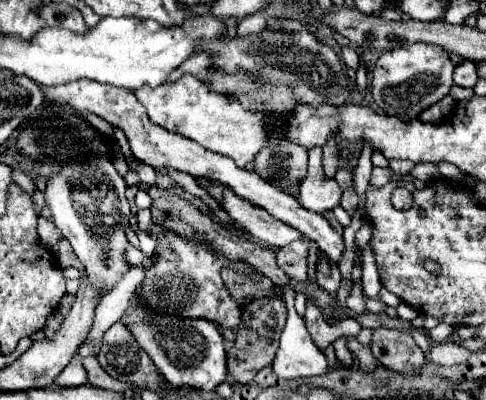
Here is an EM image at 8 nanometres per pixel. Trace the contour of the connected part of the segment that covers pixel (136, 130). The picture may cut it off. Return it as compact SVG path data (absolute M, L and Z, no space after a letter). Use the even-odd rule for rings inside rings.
M77 79L71 83L63 83L63 85L39 85L41 93L45 95L47 101L57 103L57 105L69 105L71 109L85 113L97 113L99 117L103 117L105 121L109 121L111 125L117 125L123 129L123 133L129 139L131 151L133 155L155 167L173 167L177 171L185 171L193 177L207 177L211 181L219 181L227 187L231 187L239 197L251 201L257 207L263 207L267 213L271 213L273 217L277 217L279 221L291 225L293 229L297 229L299 233L303 233L305 237L309 237L311 241L315 241L319 245L319 249L325 249L325 253L329 253L329 257L333 257L333 261L341 259L343 253L343 237L339 233L335 233L331 229L331 225L327 223L327 219L319 213L311 213L307 209L303 209L295 197L289 197L287 193L281 193L279 189L273 189L267 181L261 181L261 177L257 177L257 173L247 171L247 169L239 169L235 165L233 159L217 155L213 151L203 149L201 145L197 145L195 141L189 141L177 133L165 131L163 127L157 127L153 123L149 123L149 117L143 109L143 105L139 105L139 101L135 99L133 91L129 89L121 89L115 85L101 85L97 81L89 81L89 79Z

